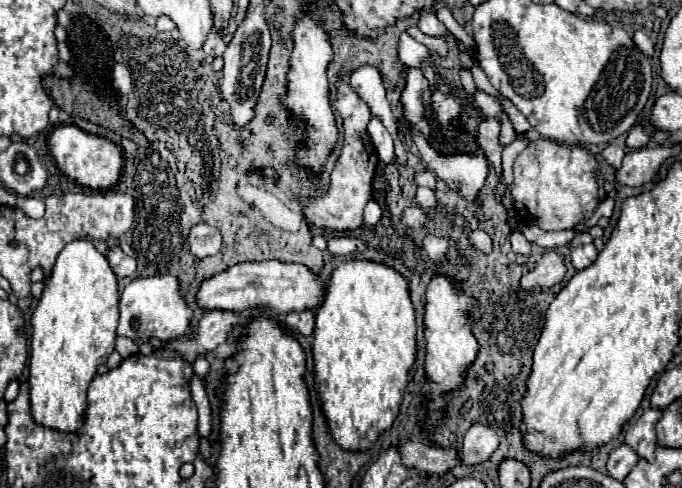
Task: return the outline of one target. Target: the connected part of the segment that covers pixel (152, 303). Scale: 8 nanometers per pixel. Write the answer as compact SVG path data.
M173 274L137 278L125 286L119 300L119 326L117 336L127 336L135 342L159 338L163 344L169 340L191 336L193 310L181 296L181 280Z

